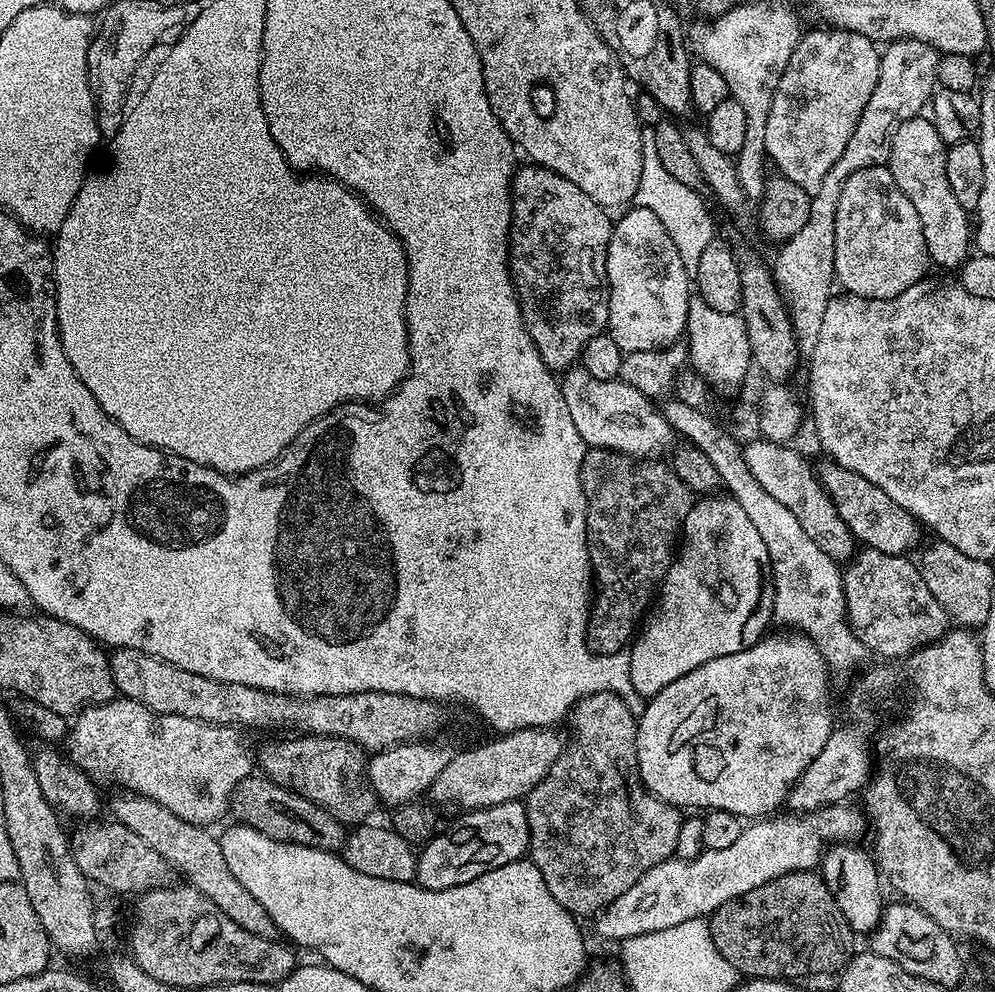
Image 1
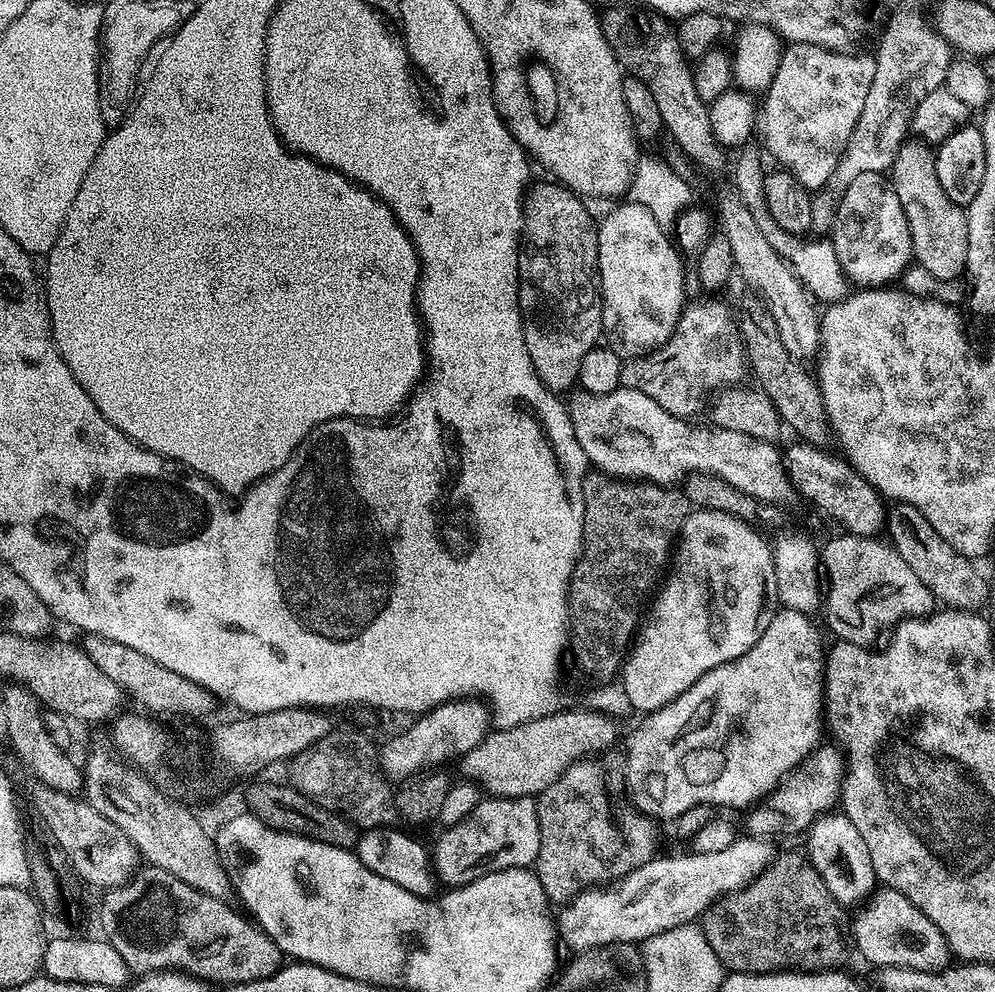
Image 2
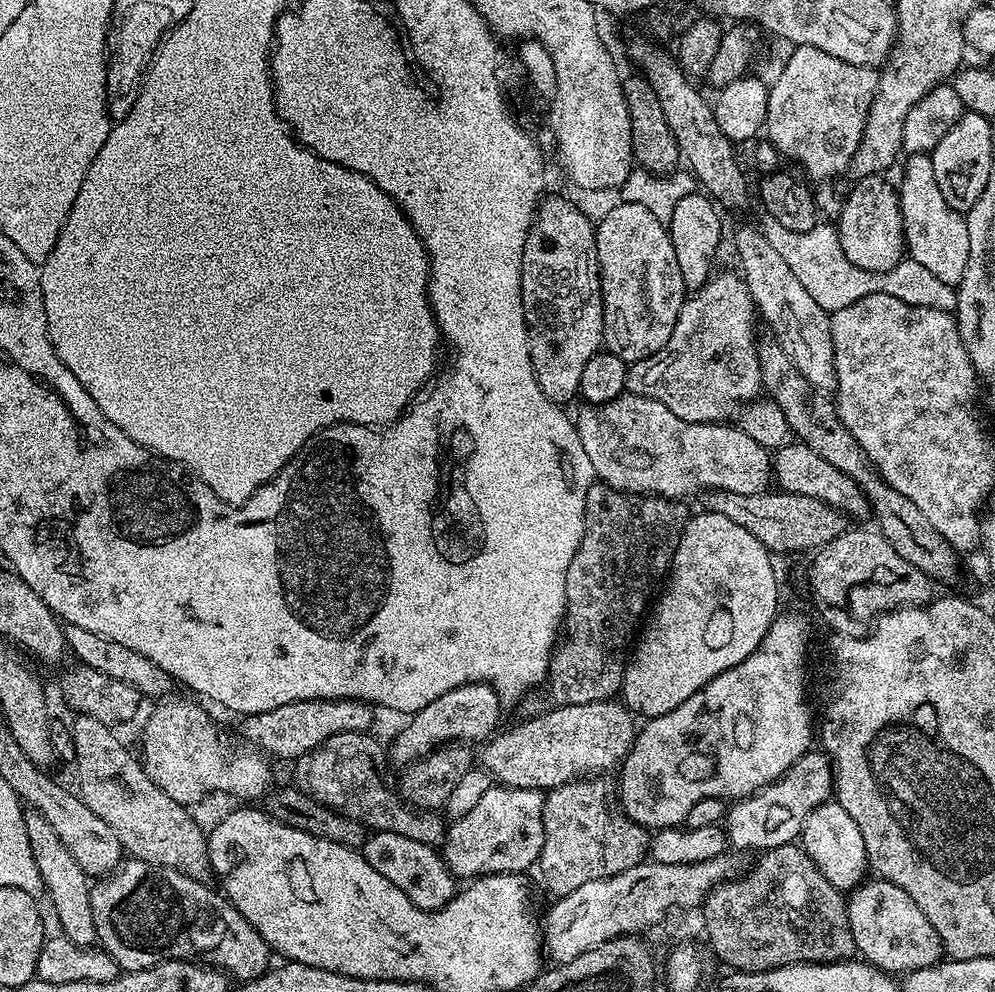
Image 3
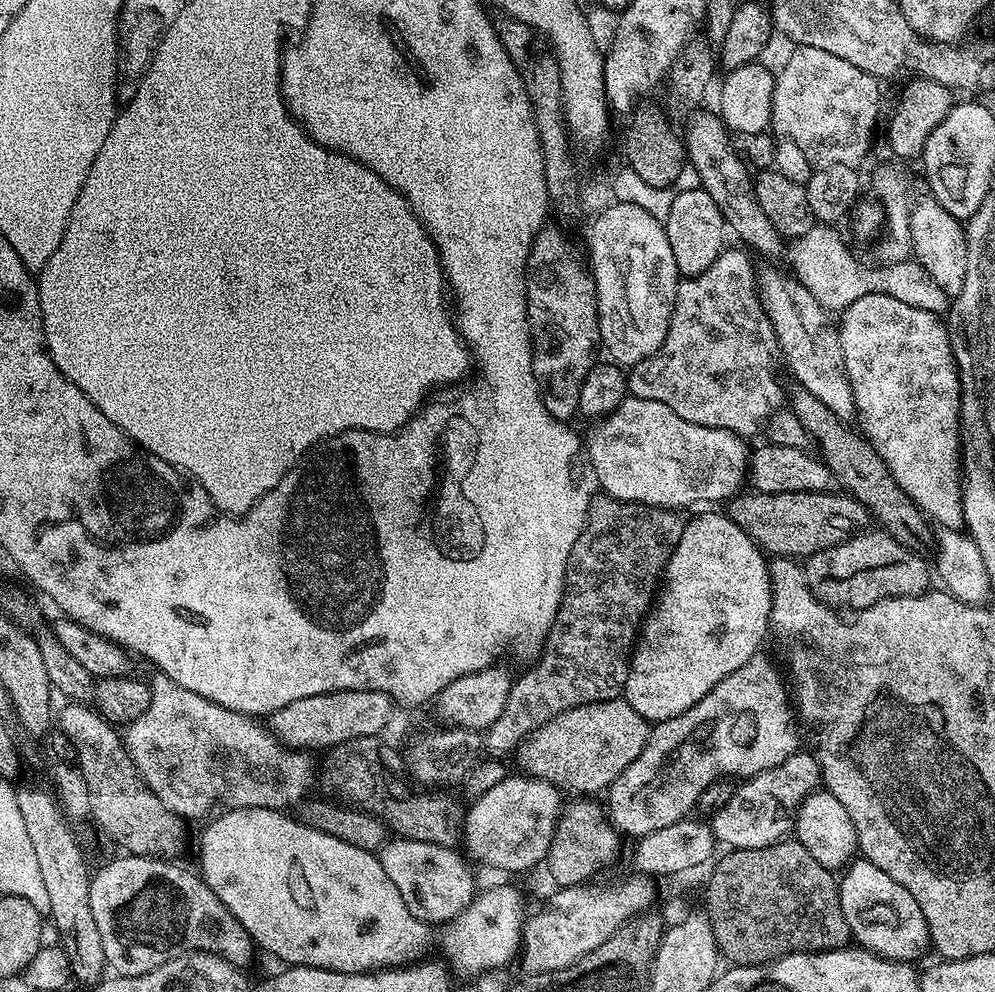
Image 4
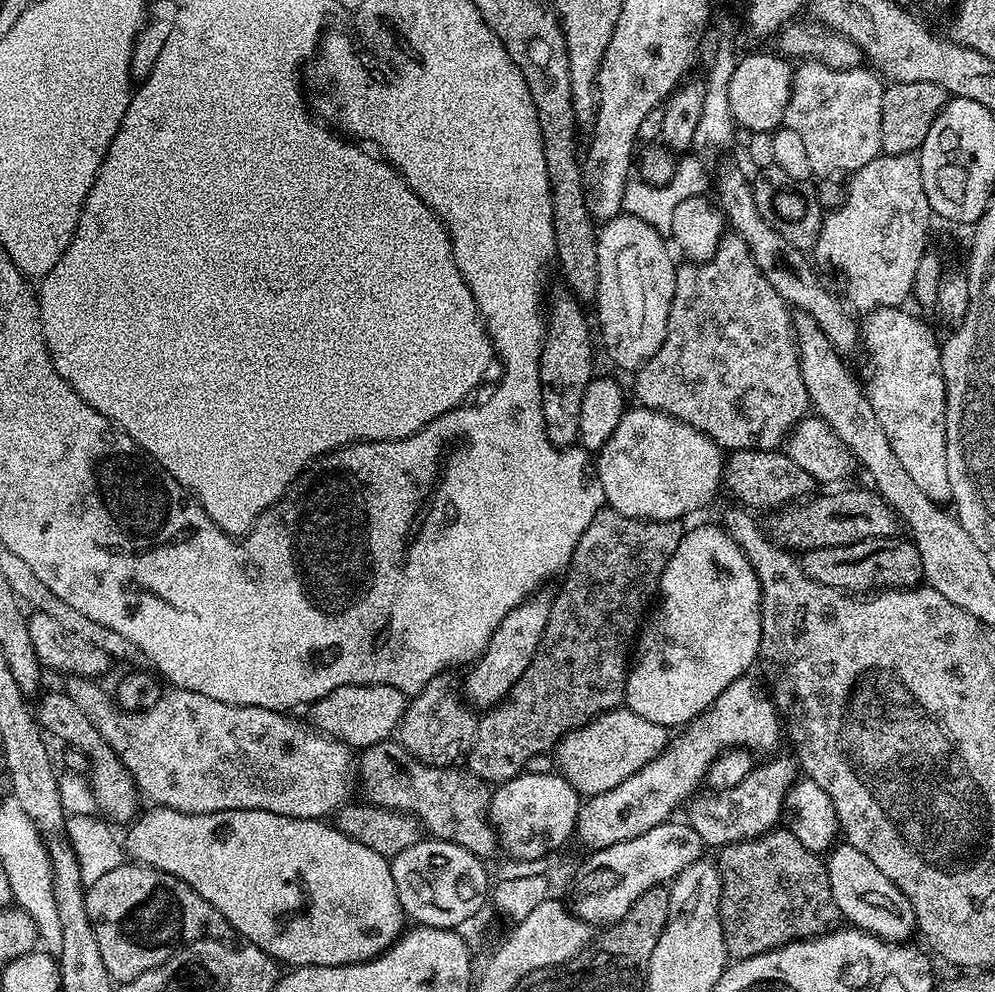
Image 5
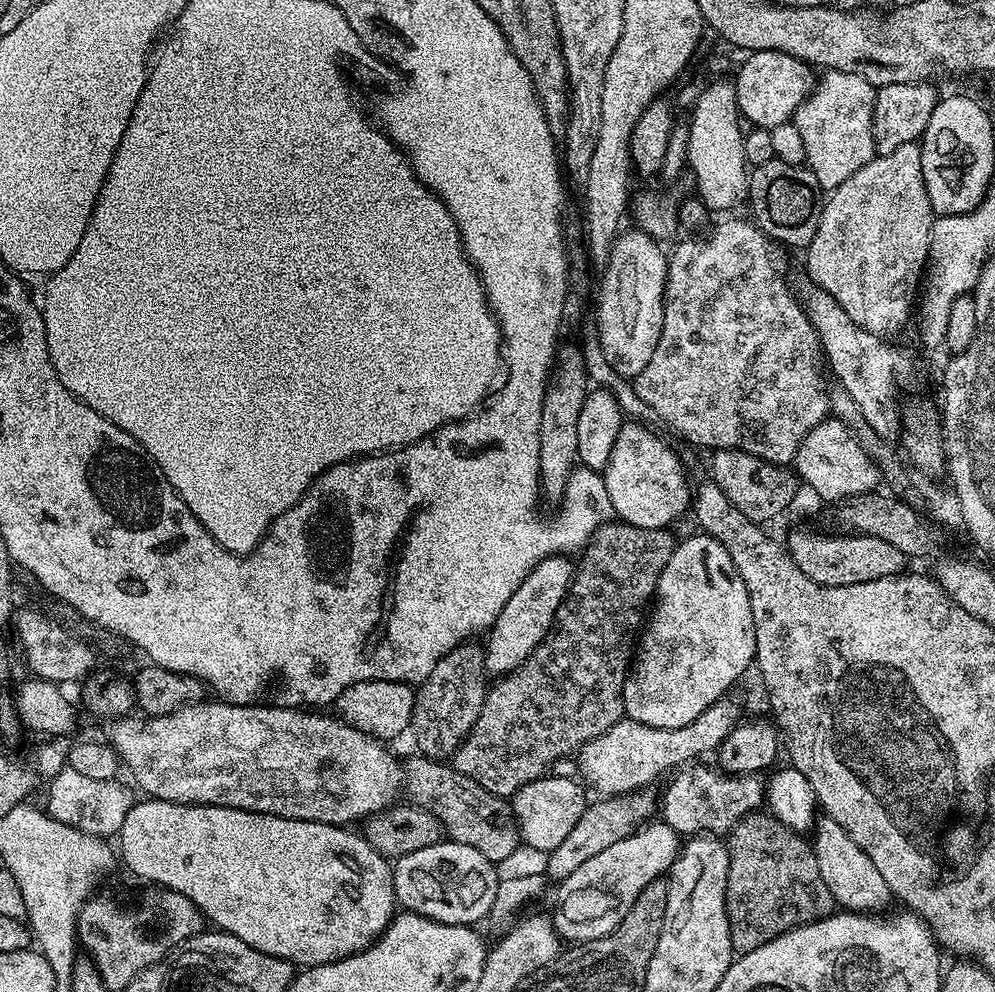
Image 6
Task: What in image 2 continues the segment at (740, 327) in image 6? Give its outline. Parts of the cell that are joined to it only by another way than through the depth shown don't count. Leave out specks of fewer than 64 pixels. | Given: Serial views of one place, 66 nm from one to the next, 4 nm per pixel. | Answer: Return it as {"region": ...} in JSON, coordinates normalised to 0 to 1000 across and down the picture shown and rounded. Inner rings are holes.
{"region":[[[692,305],[672,343],[661,353],[628,363],[623,378],[626,390],[657,401],[665,413],[684,421],[695,421],[714,391],[739,388],[743,384],[740,382],[750,375],[750,356],[741,338],[742,327],[740,331],[730,307],[708,305]]]}

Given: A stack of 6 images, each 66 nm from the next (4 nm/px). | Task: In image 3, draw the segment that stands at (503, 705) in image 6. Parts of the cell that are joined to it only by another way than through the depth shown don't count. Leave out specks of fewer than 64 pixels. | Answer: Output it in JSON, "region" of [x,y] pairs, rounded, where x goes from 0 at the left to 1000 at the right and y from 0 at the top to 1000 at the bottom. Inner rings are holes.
{"region":[[[597,486],[591,491],[587,541],[573,567],[573,575],[569,575],[569,607],[565,633],[568,638],[571,636],[571,646],[567,649],[567,658],[563,658],[563,655],[556,656],[555,663],[551,666],[549,690],[552,700],[555,701],[556,711],[614,707],[624,697],[637,638],[656,604],[655,596],[658,595],[659,588],[663,584],[664,588],[672,580],[679,547],[687,536],[689,519],[687,520],[687,512],[683,508],[686,507],[670,500],[622,496],[606,486]]]}

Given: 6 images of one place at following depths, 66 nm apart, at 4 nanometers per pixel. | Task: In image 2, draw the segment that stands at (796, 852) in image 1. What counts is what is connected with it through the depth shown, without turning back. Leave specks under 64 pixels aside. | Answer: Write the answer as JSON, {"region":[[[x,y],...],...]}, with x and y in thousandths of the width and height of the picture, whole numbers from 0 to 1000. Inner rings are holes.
{"region":[[[741,845],[738,853],[731,857],[721,857],[719,861],[696,858],[695,863],[667,863],[660,862],[658,867],[641,873],[632,883],[627,884],[618,893],[604,893],[593,895],[583,900],[566,912],[561,919],[561,940],[573,955],[579,956],[580,961],[589,960],[593,956],[602,956],[605,952],[639,952],[646,950],[655,943],[665,942],[666,939],[677,936],[685,932],[694,932],[707,924],[708,918],[718,908],[724,906],[731,899],[741,899],[749,895],[763,879],[767,879],[778,866],[778,858],[771,846]]]}

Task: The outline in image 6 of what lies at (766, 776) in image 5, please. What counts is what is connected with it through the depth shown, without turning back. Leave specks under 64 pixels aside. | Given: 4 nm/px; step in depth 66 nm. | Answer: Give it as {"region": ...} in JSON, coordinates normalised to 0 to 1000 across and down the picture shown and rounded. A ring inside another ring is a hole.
{"region":[[[706,769],[684,773],[675,782],[680,781],[672,788],[667,802],[665,798],[661,806],[661,819],[666,830],[672,831],[687,845],[705,841],[731,841],[746,824],[761,818],[770,806],[770,790],[763,781],[733,780],[719,773],[711,774]]]}

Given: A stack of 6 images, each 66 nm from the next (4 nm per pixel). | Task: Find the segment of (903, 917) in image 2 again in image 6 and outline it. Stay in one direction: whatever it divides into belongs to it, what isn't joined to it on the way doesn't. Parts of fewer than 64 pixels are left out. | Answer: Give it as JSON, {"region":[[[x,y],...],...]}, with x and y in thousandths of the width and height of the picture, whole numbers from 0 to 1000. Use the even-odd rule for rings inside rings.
{"region":[[[825,822],[818,832],[818,842],[814,850],[816,860],[822,865],[822,877],[826,877],[826,889],[830,889],[837,908],[845,916],[872,921],[877,917],[888,917],[884,915],[897,910],[896,898],[890,893],[886,881],[882,881],[878,869],[870,865],[862,849],[858,849],[858,845],[854,845],[854,841],[850,841],[850,837],[842,833],[842,829],[838,829],[833,823]]]}

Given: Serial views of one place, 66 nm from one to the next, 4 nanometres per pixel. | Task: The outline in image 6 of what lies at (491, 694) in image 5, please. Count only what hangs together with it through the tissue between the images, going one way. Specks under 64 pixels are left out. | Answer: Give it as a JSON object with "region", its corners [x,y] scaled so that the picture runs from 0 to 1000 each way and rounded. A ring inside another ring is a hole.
{"region":[[[570,559],[550,560],[513,599],[513,607],[505,611],[505,619],[495,627],[493,633],[488,638],[488,648],[486,649],[486,674],[495,682],[502,683],[511,680],[546,647],[549,639],[555,634],[555,628],[559,622],[559,616],[568,601],[571,600],[571,590],[575,588],[577,580],[577,569]]]}

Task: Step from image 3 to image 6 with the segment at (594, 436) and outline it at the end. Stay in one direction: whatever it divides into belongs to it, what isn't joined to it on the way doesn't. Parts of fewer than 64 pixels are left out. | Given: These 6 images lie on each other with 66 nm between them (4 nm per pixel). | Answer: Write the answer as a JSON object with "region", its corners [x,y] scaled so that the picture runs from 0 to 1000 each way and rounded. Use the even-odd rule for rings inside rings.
{"region":[[[628,425],[621,433],[613,466],[605,474],[615,515],[628,528],[642,532],[671,532],[693,512],[693,488],[679,456],[647,425]]]}

